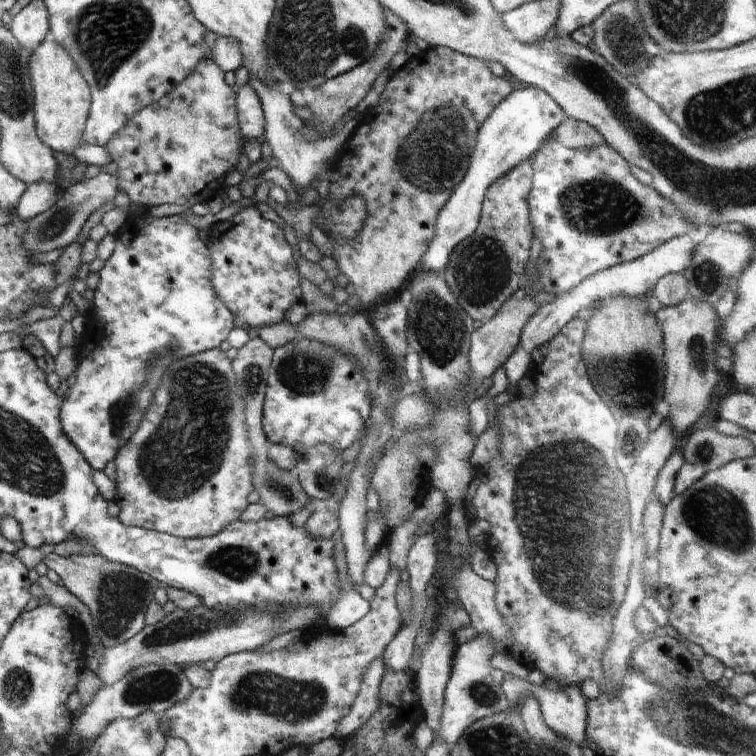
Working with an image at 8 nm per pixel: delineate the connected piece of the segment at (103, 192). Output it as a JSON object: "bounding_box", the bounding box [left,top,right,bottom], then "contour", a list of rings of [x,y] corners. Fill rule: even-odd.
{"bounding_box":[26,172,118,254],"contour":[[[101,172],[84,181],[80,180],[68,190],[62,191],[61,197],[52,208],[29,221],[26,246],[30,246],[30,250],[34,250],[36,254],[52,252],[56,248],[67,248],[77,240],[82,226],[90,219],[90,215],[114,200],[118,192],[118,178],[108,172]]]}

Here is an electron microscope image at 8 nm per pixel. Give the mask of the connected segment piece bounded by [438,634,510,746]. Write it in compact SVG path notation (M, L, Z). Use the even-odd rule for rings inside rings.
M479 634L478 638L456 648L450 680L448 680L444 694L440 730L438 730L438 736L448 746L454 746L460 740L462 732L476 720L508 710L510 707L501 685L497 684L491 676L493 668L490 666L490 658L494 655L492 642L486 634Z

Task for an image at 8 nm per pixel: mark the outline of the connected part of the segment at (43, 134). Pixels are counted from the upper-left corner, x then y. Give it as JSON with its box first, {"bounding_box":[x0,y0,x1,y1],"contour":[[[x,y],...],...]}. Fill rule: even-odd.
{"bounding_box":[28,39,91,155],"contour":[[[52,39],[43,41],[32,52],[28,60],[28,68],[30,68],[30,82],[33,83],[34,90],[36,136],[52,152],[70,155],[74,149],[83,145],[82,138],[84,138],[91,102],[88,84],[78,72],[68,52]]]}

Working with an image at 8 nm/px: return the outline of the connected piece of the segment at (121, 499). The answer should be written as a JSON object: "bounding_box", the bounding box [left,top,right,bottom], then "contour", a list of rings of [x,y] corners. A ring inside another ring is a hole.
{"bounding_box":[114,349,253,538],"contour":[[[219,349],[206,350],[199,354],[186,356],[174,364],[169,364],[170,368],[164,370],[160,386],[154,390],[154,398],[146,410],[146,414],[140,420],[140,426],[134,430],[130,440],[122,446],[114,458],[116,464],[116,494],[115,502],[120,508],[118,519],[125,526],[139,527],[145,530],[150,530],[158,533],[166,533],[176,537],[190,538],[205,538],[212,537],[218,534],[220,530],[224,530],[230,522],[238,519],[238,516],[249,506],[246,497],[252,492],[252,475],[253,462],[250,453],[250,444],[246,428],[244,428],[244,420],[246,420],[246,408],[244,408],[244,397],[236,391],[236,382],[234,382],[234,372],[230,366],[231,360],[226,357],[225,352]]]}

